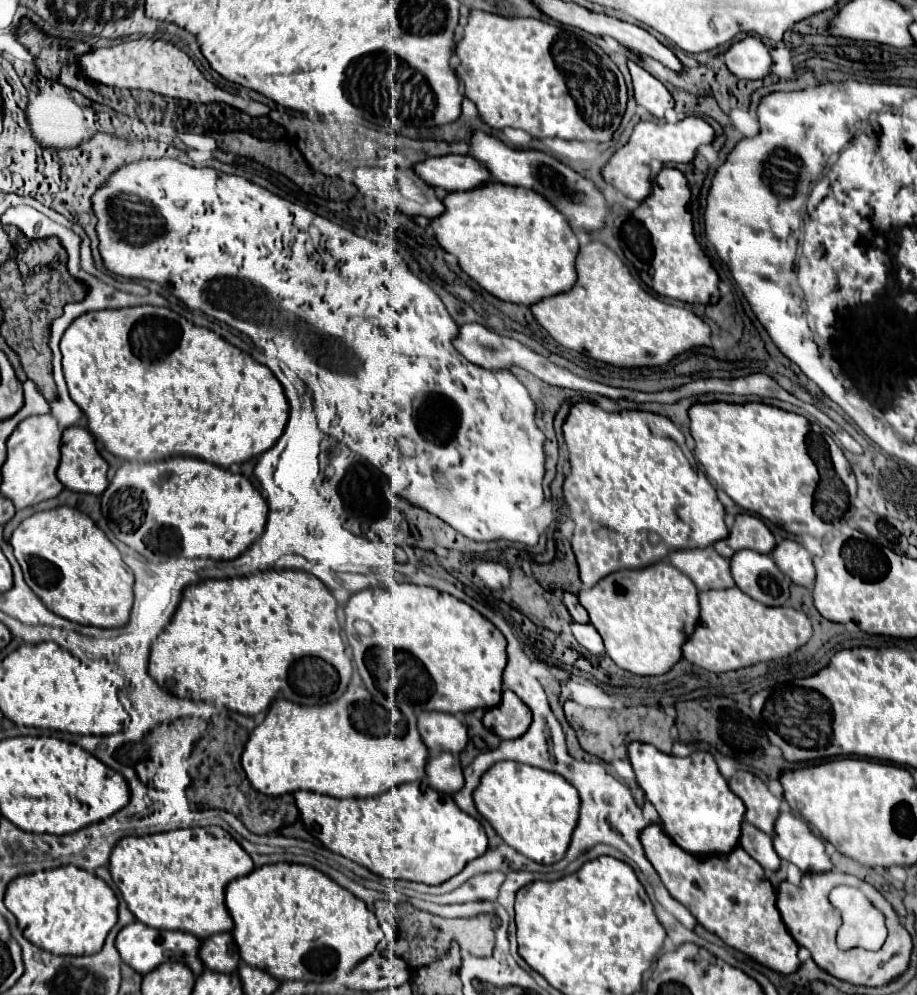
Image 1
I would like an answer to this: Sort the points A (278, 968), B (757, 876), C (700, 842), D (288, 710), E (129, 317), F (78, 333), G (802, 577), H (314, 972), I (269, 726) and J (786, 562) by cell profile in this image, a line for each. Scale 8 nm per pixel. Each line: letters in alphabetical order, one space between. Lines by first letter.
A H
B
C
D I
E F
G J

